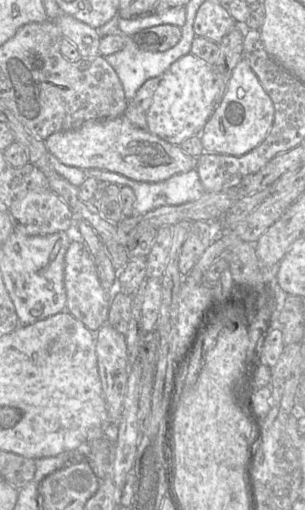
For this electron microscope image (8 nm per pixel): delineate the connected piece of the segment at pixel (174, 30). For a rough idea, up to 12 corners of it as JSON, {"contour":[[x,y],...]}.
{"contour":[[163,24],[138,31],[142,50],[164,52],[181,39],[180,27]]}

